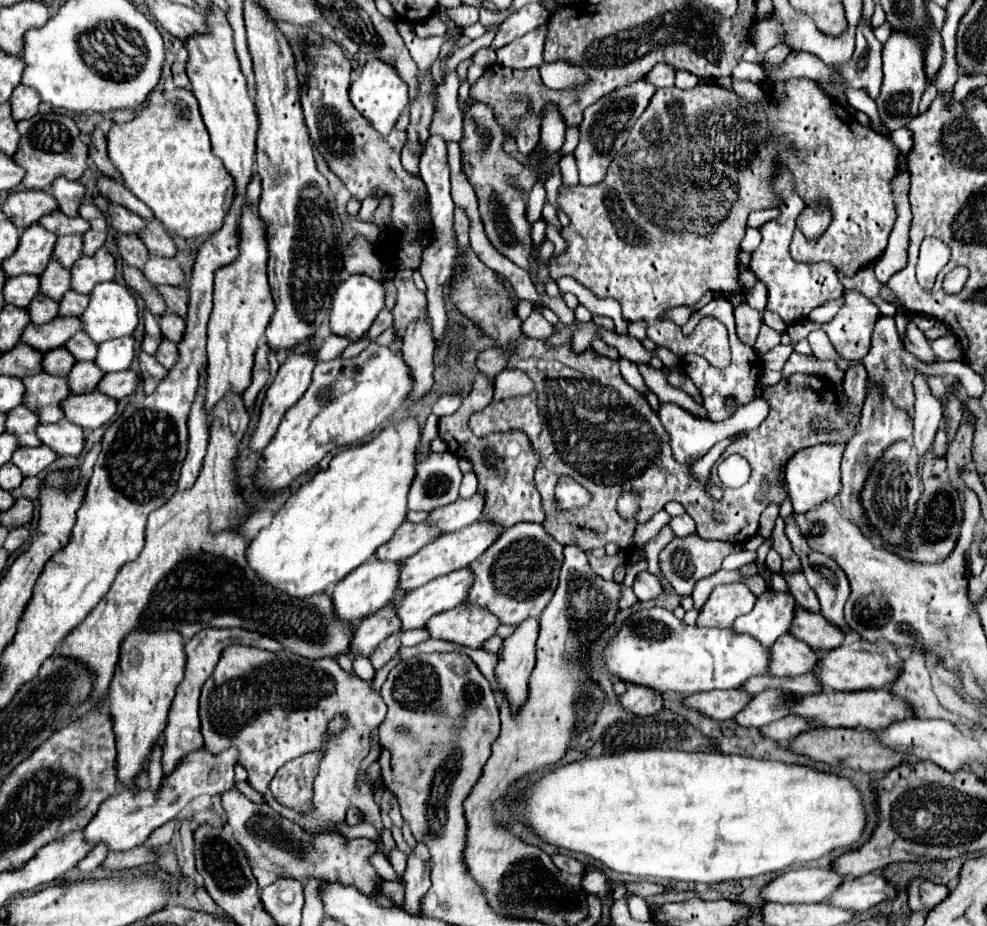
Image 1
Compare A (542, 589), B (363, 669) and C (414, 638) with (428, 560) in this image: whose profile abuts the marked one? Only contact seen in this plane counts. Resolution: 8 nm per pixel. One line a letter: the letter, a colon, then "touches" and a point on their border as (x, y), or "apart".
A: touches (486, 549)
B: apart
C: apart

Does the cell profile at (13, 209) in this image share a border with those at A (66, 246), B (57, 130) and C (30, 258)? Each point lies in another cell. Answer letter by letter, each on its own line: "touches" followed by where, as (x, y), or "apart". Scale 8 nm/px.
A: apart
B: touches (38, 189)
C: touches (29, 226)

